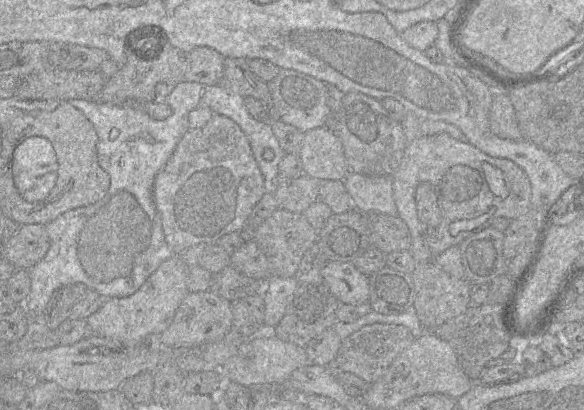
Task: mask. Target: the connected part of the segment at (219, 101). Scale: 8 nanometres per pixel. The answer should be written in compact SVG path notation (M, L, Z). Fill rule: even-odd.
M181 80L162 100L172 109L171 116L164 120L154 120L145 112L126 106L83 99L69 101L86 116L95 128L98 163L110 176L110 186L108 193L101 200L67 211L45 225L50 238L50 248L45 257L28 270L31 289L23 305L29 322L43 321L45 308L54 292L71 284L82 283L103 299L128 297L137 292L148 277L174 255L163 234L160 216L153 199L153 185L156 175L165 166L177 144L189 130L188 115L193 109L206 106L214 114L226 116L234 121L247 137L266 183L270 187L277 181L278 164L286 153L280 147L276 136L272 134L270 122L251 117L245 107L244 97L231 92L220 84L203 86L197 82ZM267 148L274 152L271 160L263 158L263 152Z

